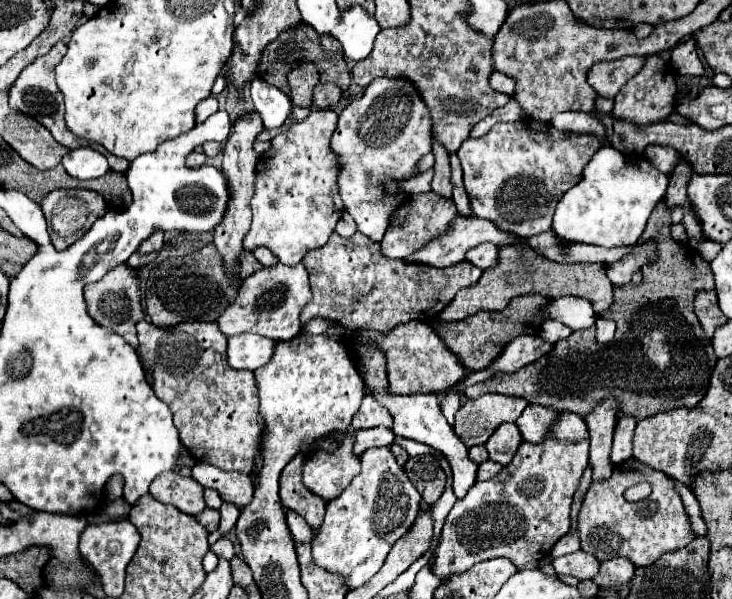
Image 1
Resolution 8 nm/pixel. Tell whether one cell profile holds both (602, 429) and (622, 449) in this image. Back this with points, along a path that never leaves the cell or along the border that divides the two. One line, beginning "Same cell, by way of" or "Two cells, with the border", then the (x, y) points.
Two cells, with the border (615, 465), (611, 461), (611, 449), (613, 444), (613, 433), (616, 427), (616, 422), (620, 418)

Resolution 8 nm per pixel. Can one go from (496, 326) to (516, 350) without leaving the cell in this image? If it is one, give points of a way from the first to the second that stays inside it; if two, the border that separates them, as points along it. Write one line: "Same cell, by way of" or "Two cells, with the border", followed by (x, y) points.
Two cells, with the border (469, 371), (477, 372), (489, 368), (515, 337), (526, 334), (539, 334)

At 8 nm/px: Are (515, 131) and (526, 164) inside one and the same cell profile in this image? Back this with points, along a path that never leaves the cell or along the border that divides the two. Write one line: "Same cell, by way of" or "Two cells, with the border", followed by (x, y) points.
Same cell, by way of (518, 155)

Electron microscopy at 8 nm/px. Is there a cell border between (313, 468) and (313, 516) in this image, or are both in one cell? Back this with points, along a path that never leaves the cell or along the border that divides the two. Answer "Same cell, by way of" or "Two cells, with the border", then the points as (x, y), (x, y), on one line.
Two cells, with the border (305, 455), (302, 472), (304, 486), (312, 494), (319, 496), (327, 503)

